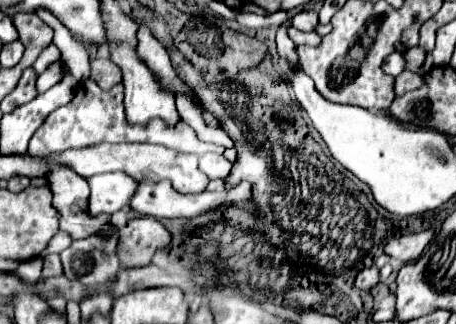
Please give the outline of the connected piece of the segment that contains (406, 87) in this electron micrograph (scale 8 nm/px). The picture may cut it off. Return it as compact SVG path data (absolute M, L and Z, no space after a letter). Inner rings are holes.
M403 71L397 79L395 79L395 95L403 95L407 91L413 91L417 87L421 87L423 83L423 75L415 73L415 71Z

